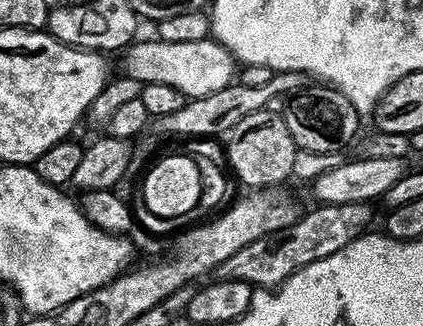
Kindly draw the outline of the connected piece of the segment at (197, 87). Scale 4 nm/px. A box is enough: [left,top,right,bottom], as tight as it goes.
[120,36,238,99]

